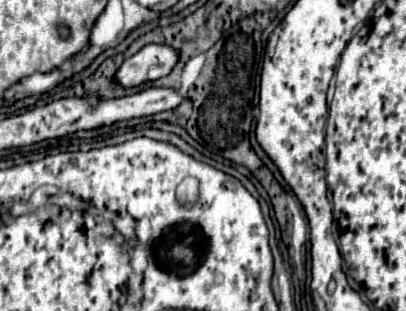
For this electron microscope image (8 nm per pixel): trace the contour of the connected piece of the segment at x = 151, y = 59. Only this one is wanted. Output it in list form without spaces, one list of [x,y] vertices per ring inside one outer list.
[[[148,44],[138,54],[124,60],[114,80],[122,86],[138,86],[170,74],[176,64],[178,64],[178,52],[172,46]]]

